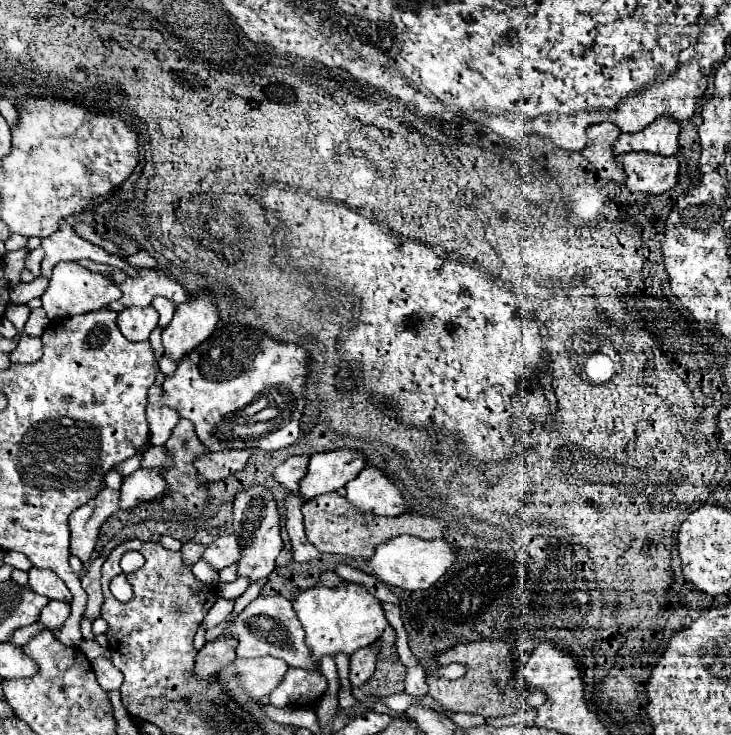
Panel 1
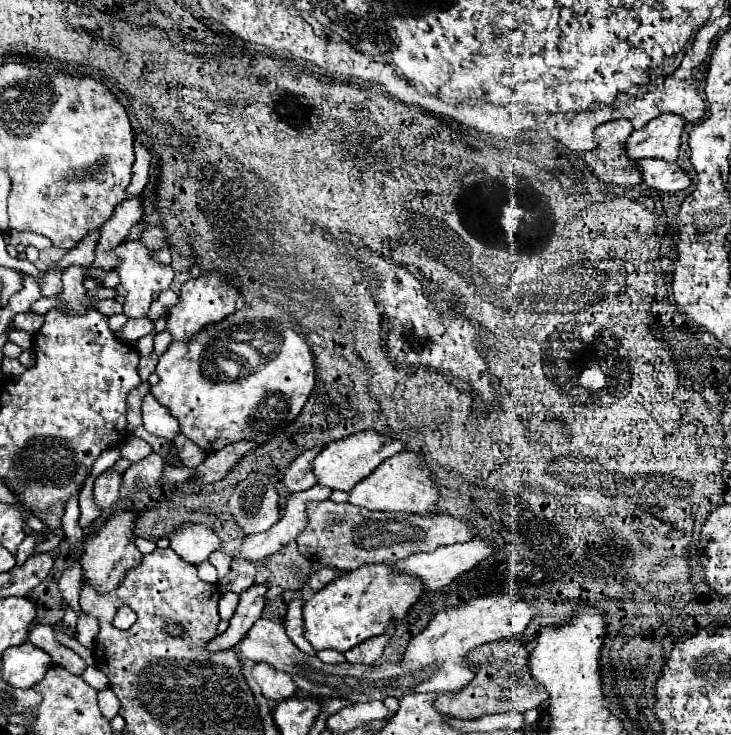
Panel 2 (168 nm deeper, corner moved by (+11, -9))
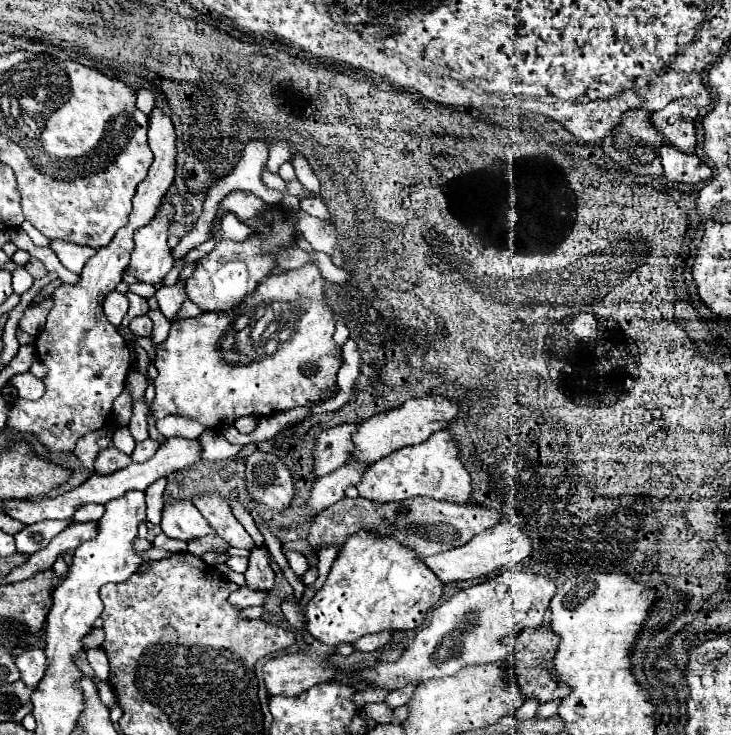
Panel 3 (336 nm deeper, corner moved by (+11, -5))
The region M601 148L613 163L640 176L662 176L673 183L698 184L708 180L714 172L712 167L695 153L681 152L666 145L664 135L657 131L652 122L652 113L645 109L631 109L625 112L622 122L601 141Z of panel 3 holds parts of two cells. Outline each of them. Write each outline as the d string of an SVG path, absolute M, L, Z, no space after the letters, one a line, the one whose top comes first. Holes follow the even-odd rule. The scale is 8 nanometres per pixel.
M642 108L625 112L621 124L601 141L602 150L613 160L613 163L644 177L664 175L660 153L663 145L666 145L665 137L657 131L656 125L653 125L652 113Z
M671 145L661 146L660 153L664 176L673 183L698 184L714 174L712 167L695 153L681 152Z

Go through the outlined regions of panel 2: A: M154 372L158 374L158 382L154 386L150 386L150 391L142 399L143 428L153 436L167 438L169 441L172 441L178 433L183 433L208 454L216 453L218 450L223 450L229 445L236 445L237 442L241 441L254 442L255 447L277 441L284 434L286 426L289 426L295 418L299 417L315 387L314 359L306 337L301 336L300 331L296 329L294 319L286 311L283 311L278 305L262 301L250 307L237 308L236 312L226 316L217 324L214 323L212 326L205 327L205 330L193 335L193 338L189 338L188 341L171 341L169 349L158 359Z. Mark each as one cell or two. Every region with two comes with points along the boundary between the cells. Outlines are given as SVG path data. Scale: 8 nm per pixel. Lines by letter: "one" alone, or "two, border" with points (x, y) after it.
A: two, border (151, 391), (153, 396), (176, 418), (180, 432)

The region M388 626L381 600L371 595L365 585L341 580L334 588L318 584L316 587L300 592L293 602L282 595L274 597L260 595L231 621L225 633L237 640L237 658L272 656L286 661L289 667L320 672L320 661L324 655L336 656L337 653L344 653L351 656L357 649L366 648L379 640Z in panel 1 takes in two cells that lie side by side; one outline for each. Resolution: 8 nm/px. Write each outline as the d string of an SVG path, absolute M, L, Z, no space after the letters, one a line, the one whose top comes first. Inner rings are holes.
M341 580L334 588L318 584L300 592L292 606L305 631L305 644L319 663L324 655L344 653L351 656L357 649L372 645L389 626L383 602L371 595L365 585L346 580Z
M282 595L256 597L231 621L225 633L237 640L237 658L272 656L286 661L289 667L321 671L320 663L313 658L312 651L305 644L305 631L296 616L292 602Z

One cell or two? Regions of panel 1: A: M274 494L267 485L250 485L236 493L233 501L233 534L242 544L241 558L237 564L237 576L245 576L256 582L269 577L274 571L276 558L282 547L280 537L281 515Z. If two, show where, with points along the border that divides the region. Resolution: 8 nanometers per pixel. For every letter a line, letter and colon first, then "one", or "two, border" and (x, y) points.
A: one

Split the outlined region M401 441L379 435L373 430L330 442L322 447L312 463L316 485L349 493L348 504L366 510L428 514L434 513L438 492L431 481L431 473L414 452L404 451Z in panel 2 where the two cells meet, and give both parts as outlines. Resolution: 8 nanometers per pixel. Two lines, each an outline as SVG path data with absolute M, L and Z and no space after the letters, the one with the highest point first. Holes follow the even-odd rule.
M373 430L361 432L322 447L313 459L312 474L316 478L316 485L324 486L331 491L342 490L347 493L354 488L357 482L369 476L384 460L401 453L404 449L405 446L401 441L392 440L391 437L379 435Z
M401 451L384 460L369 476L357 482L348 493L348 504L354 504L366 510L390 513L422 515L434 513L438 500L438 492L431 481L431 473L422 462L421 457L414 452L407 451Z

